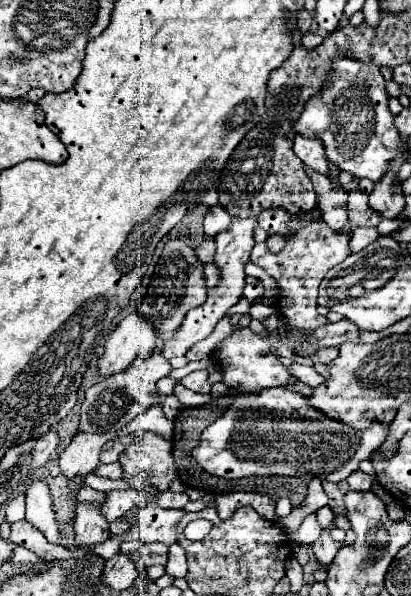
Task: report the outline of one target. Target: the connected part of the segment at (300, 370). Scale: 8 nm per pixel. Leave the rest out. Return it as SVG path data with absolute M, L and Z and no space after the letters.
M293 363L293 365L289 365L287 367L289 369L289 373L291 375L295 375L297 379L301 379L303 383L307 383L309 387L311 385L317 385L317 383L321 383L321 375L311 367L311 365L301 365L301 363Z

